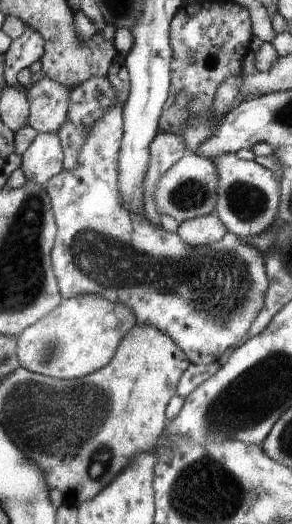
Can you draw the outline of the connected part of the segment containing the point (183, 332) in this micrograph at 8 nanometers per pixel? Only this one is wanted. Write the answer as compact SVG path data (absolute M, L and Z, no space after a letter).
M126 54L115 55L111 71L105 77L115 87L117 105L97 119L89 129L79 151L78 167L71 170L63 168L45 184L58 223L55 245L51 249L51 262L59 290L64 300L82 294L94 294L127 304L141 324L168 332L187 352L187 358L192 364L218 362L226 349L238 347L248 340L248 329L263 310L267 289L270 287L264 253L256 246L244 243L232 232L227 232L218 242L203 247L190 246L176 232L168 232L162 226L150 223L145 211L137 214L123 206L123 196L119 192L119 151L123 147L123 107L131 93Z

